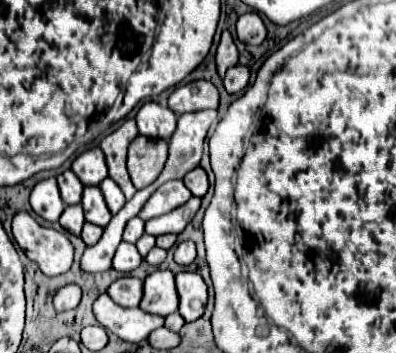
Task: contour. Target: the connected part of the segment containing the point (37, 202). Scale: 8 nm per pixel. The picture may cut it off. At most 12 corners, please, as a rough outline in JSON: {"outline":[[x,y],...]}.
{"outline":[[56,178],[40,180],[30,194],[32,210],[58,222],[64,202]]}

